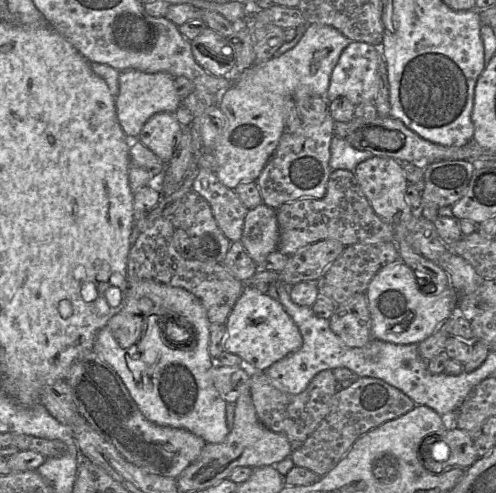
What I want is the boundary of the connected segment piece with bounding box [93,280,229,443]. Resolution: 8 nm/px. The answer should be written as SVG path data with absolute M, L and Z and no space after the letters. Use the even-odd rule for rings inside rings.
M140 280L138 282L128 283L125 301L131 292L132 292L132 299L137 299L136 308L139 310L139 313L135 313L133 310L131 310L130 315L133 317L140 317L142 319L142 333L141 333L140 337L138 338L138 340L136 341L135 344L131 345L128 348L122 348L118 344L116 339L114 338L113 328L108 328L106 325L104 328L102 328L98 332L97 337L94 342L93 351L95 351L102 359L104 359L121 377L121 379L122 379L123 383L125 384L125 386L127 387L130 395L136 402L139 410L141 411L141 413L144 415L144 417L147 420L149 420L153 423L156 423L158 425L162 425L162 426L186 429L186 430L196 434L197 436L201 437L206 443L222 442L229 433L229 428L227 427L227 423L226 423L226 401L220 396L220 394L217 391L217 389L215 388L213 380L211 378L211 368L214 366L214 364L216 362L215 362L214 358L212 358L209 353L210 324L211 323L208 320L207 311L206 311L205 307L203 306L202 302L195 295L193 295L191 292L185 290L184 288L169 286L169 285L166 285L166 284L163 284L163 283L154 281L154 280ZM176 317L181 317L182 319L185 319L195 328L195 334L194 334L193 340L186 344L182 344L183 346L191 345L192 342L195 340L196 343L195 343L194 347L177 349L177 348L175 348L175 346L180 345L180 343L169 342L166 339L161 321L162 321L162 319L165 319L165 321L177 320L179 323L184 322L183 320L176 319ZM134 372L141 373L141 375L142 375L141 381L137 382L135 380Z

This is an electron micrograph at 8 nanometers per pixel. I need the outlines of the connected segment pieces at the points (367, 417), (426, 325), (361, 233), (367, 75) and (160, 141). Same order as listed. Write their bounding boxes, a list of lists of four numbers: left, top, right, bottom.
[[289,377,415,477],[365,261,459,345],[276,170,395,255],[327,42,382,106],[139,112,182,164]]

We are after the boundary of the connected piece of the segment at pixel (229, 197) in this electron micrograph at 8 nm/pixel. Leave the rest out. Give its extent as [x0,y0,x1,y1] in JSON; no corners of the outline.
[192,168,248,241]

